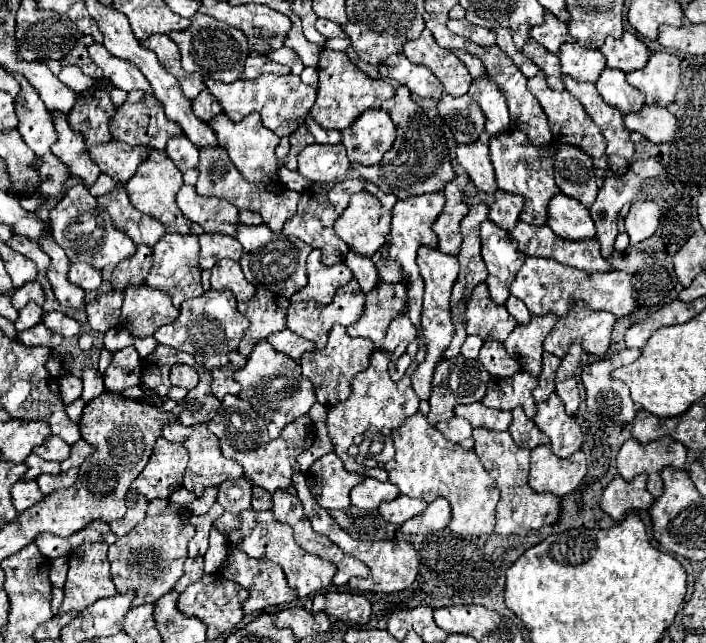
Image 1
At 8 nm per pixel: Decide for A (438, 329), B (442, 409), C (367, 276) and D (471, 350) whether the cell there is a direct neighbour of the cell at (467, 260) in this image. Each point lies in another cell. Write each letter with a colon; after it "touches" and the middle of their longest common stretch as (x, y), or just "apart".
A: touches (450, 306)
B: touches (452, 357)
C: apart
D: touches (462, 344)

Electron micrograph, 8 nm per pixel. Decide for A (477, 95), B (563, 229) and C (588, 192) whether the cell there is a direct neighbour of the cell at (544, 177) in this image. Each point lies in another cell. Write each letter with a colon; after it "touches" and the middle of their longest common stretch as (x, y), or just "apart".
A: touches (500, 133)
B: touches (548, 205)
C: touches (553, 172)

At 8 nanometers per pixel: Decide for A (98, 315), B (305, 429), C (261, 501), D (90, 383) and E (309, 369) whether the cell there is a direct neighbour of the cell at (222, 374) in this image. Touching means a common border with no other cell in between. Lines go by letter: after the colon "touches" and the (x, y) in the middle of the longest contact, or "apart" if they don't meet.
A: apart
B: touches (229, 394)
C: apart
D: apart
E: apart

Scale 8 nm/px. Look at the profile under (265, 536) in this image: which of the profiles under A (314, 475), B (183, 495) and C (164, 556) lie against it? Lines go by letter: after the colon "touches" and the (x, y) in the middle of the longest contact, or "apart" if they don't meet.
A: apart
B: apart
C: apart

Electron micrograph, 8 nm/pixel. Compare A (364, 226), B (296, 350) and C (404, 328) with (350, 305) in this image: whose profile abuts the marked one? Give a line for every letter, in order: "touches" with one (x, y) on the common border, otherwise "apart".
A: apart
B: touches (302, 337)
C: apart

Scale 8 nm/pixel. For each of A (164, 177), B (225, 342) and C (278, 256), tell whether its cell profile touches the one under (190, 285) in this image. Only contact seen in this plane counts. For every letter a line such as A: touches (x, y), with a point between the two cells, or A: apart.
A: touches (182, 233)
B: touches (190, 298)
C: apart

